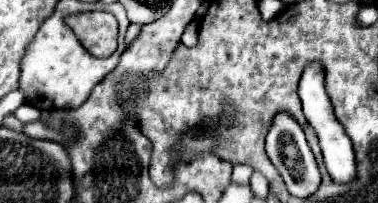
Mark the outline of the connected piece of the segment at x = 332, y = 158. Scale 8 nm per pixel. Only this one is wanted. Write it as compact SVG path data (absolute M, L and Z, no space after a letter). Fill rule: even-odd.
M310 64L300 80L300 100L302 100L302 108L304 108L304 116L308 120L308 124L314 128L322 154L324 154L324 164L330 172L330 176L336 182L350 182L354 180L354 172L356 172L356 164L354 164L354 150L352 150L352 142L344 130L344 126L336 120L332 104L328 100L328 94L324 90L324 76L322 76L322 68L318 64Z

